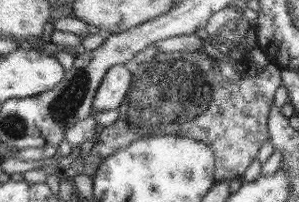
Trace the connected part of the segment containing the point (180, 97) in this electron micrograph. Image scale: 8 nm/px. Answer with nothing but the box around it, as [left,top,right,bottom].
[49,52,282,182]

